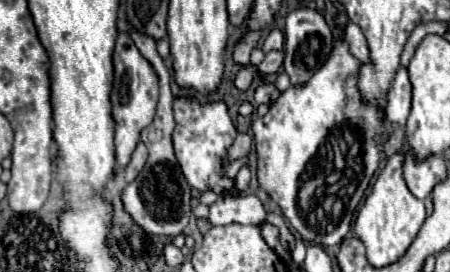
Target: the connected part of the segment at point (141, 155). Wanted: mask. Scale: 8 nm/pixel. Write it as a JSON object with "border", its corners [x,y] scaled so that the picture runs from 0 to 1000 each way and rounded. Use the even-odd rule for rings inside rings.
{"border":[[[307,522],[302,551],[298,551],[298,566],[293,566],[293,588],[289,588],[284,610],[280,610],[280,669],[293,669],[293,662],[311,640],[311,625],[316,625],[320,603],[324,603],[324,588],[329,588],[329,551],[324,551],[320,522]]]}

